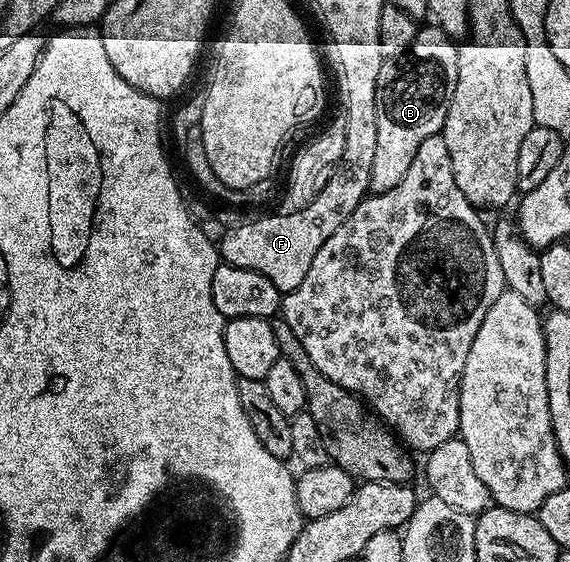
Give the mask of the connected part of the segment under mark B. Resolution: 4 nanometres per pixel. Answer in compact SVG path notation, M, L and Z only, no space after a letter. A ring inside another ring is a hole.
M423 26L408 52L383 61L381 74L377 74L377 155L373 157L372 193L393 190L405 178L409 166L413 166L417 146L425 138L442 133L445 114L449 114L449 102L453 102L453 90L457 86L458 57L459 50L452 37L440 28Z

